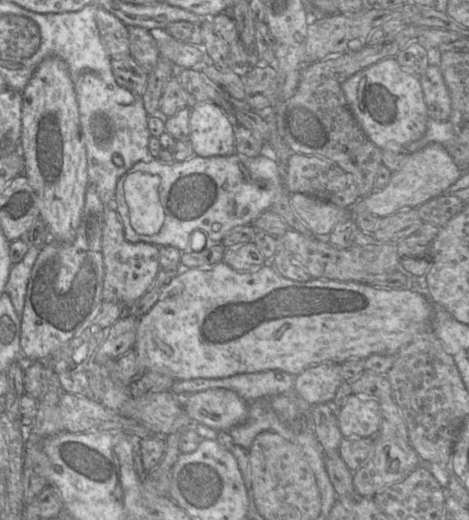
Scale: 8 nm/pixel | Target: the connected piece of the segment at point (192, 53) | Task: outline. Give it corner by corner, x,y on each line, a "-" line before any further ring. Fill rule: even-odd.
157,28
149,32
156,40
160,56
172,62
177,69
191,69
203,60
202,46
180,41
165,32
165,29

